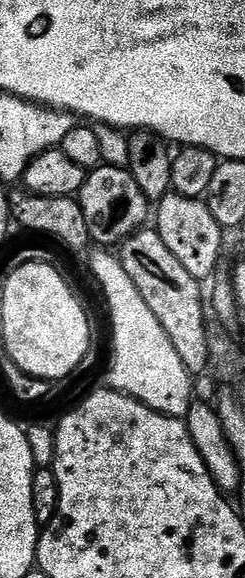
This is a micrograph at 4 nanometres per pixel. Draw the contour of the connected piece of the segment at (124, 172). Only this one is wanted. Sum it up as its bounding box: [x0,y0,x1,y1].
[76,166,152,246]

